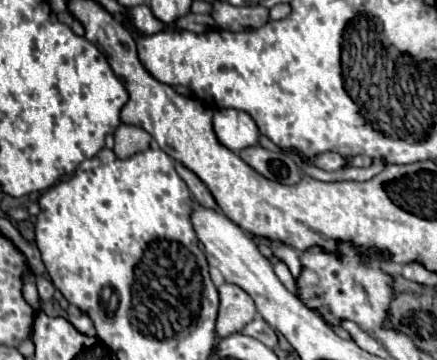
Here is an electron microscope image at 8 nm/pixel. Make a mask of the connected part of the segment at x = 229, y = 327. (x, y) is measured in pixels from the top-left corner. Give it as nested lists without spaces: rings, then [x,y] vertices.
[[[223,283],[219,287],[219,297],[221,297],[221,307],[219,307],[219,317],[215,325],[217,337],[227,337],[231,333],[237,333],[247,323],[253,321],[257,313],[255,303],[243,289]]]

